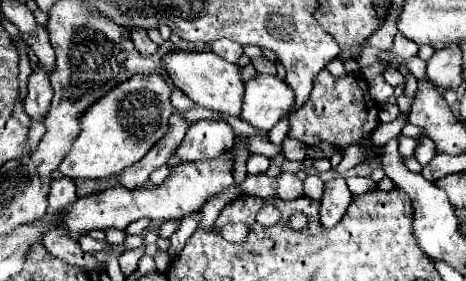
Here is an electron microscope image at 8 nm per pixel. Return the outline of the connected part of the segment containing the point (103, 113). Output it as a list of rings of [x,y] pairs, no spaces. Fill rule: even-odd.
[[[160,71],[138,73],[110,89],[80,117],[80,133],[76,135],[70,153],[62,159],[58,167],[60,173],[72,179],[104,179],[138,163],[168,131],[168,119],[174,111],[170,93],[172,89]]]

